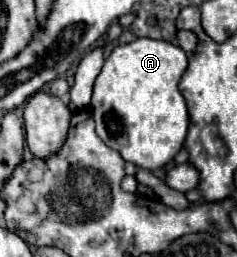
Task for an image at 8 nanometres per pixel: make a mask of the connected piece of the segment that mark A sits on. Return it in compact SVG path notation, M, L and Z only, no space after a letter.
M150 37L136 39L126 45L116 45L110 53L110 57L104 61L104 67L100 75L94 81L94 93L92 93L92 115L96 121L96 133L98 137L112 149L116 149L122 159L144 167L144 169L160 169L166 163L170 163L176 153L182 149L186 131L188 131L188 109L186 101L182 99L182 93L178 89L180 77L188 65L186 53L170 43L170 41L158 41Z

